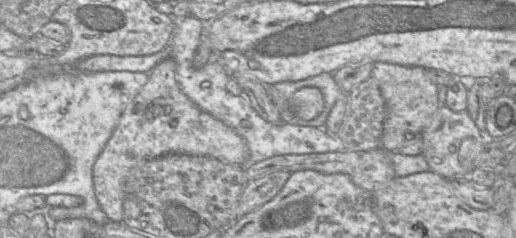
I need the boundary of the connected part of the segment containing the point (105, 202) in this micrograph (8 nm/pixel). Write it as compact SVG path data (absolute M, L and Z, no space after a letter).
M172 58L158 63L149 80L127 104L118 125L93 166L94 191L109 221L122 222L125 183L129 174L143 162L167 154L210 156L229 164L246 166L248 148L232 128L196 106L176 81Z

